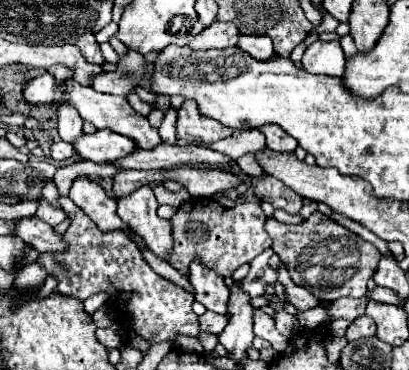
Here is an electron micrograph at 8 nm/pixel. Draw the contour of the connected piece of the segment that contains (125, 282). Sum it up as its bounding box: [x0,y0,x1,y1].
[37,195,199,353]

